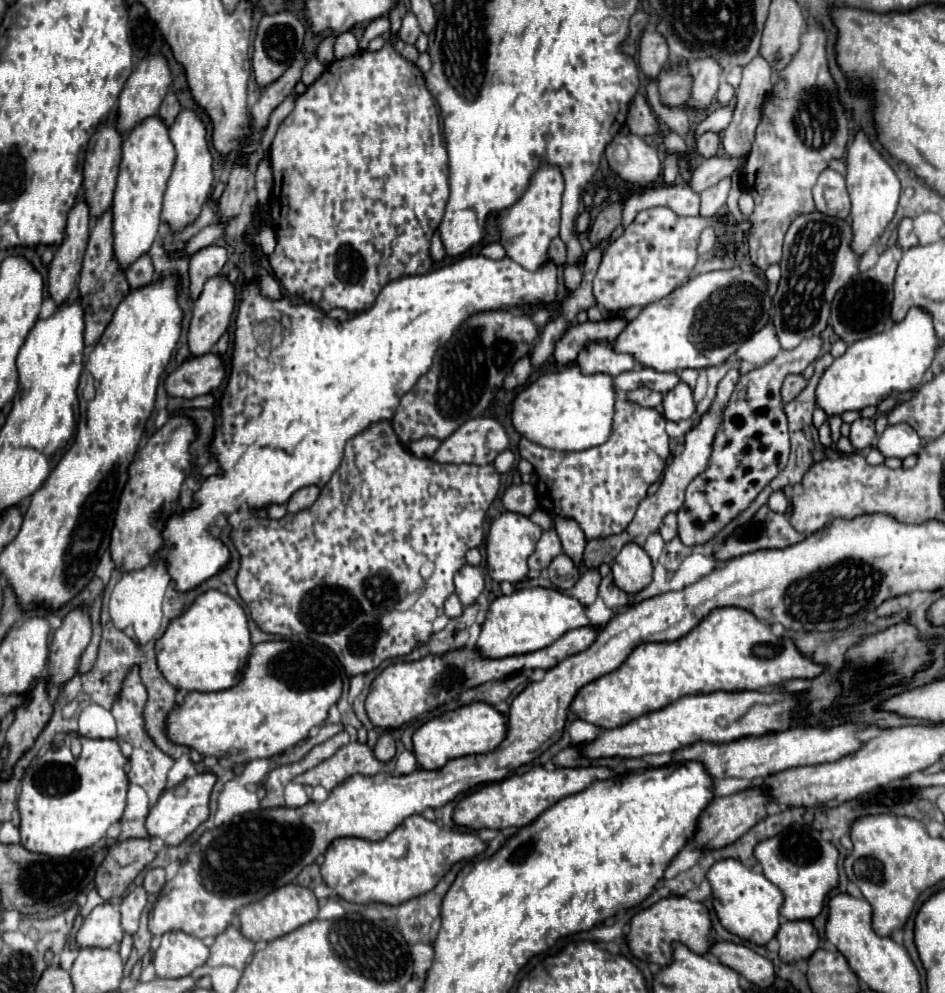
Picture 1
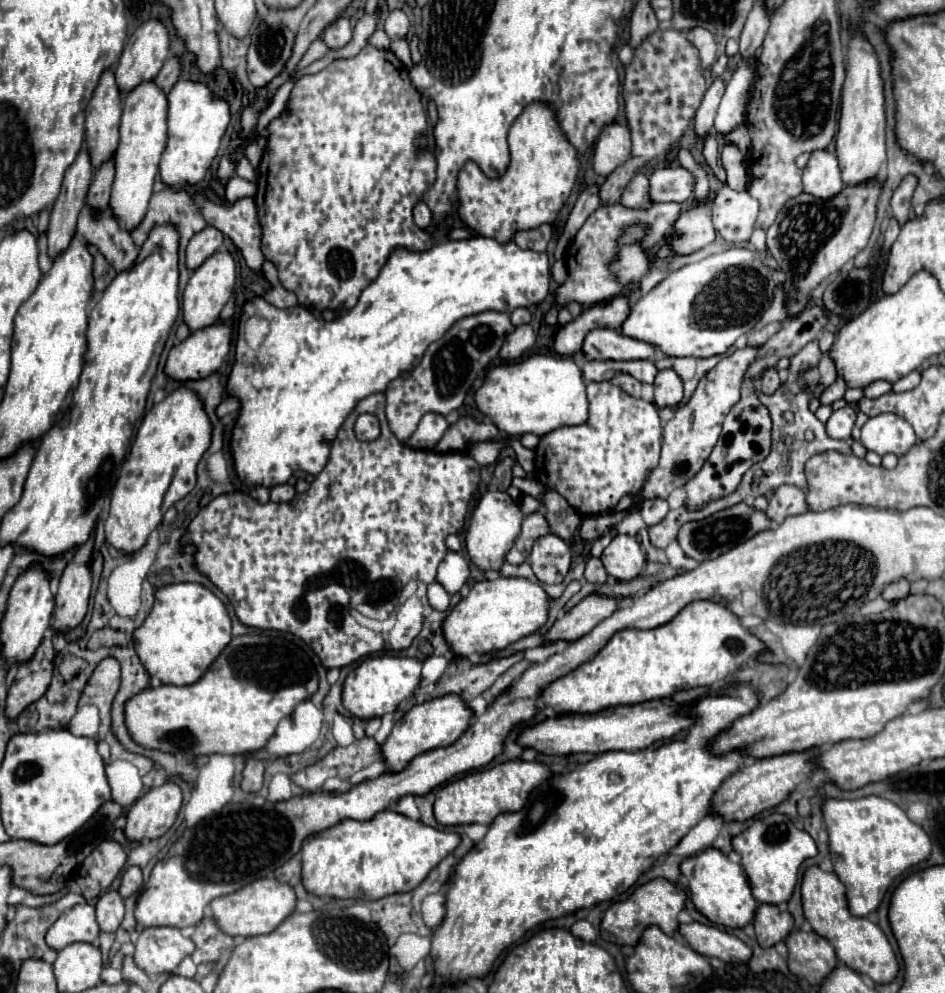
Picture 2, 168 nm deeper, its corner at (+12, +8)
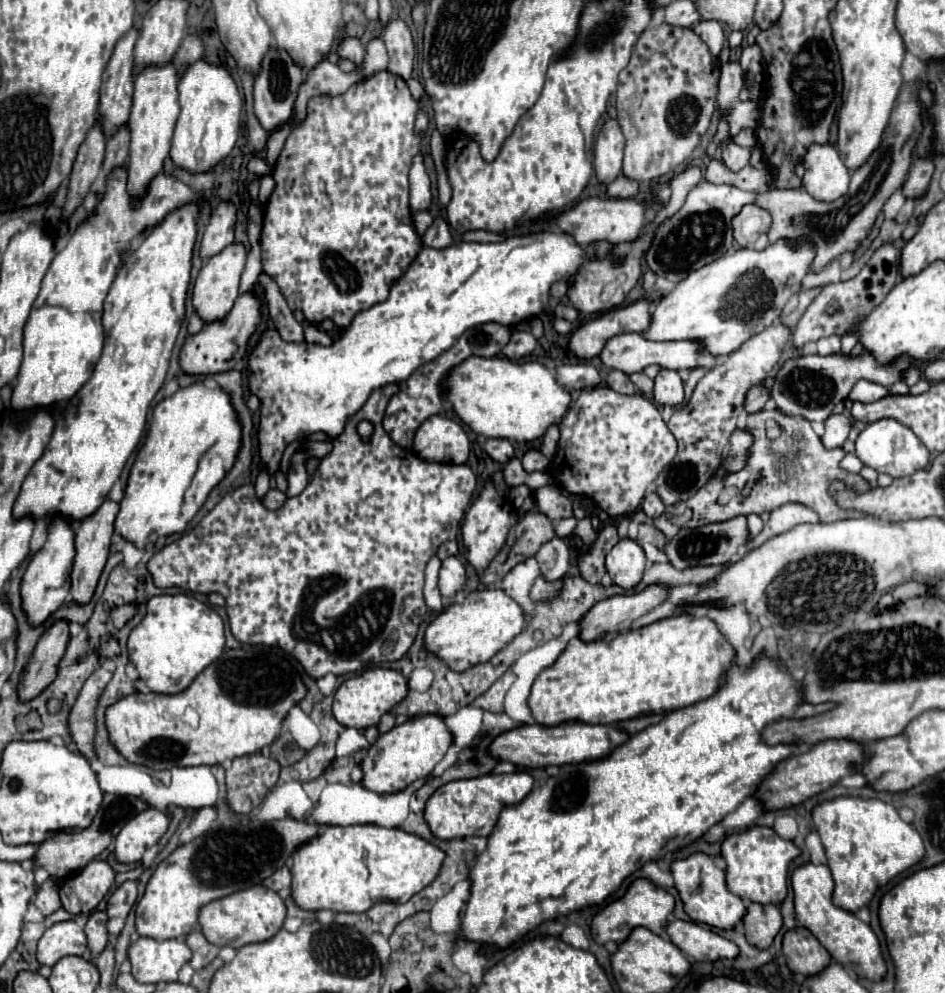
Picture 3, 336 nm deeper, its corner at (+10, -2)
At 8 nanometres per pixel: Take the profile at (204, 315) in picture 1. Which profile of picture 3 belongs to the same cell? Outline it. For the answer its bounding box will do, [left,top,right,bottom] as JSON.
[192,244,246,324]

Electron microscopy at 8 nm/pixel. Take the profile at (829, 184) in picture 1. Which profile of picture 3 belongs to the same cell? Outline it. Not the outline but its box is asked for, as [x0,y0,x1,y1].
[802,146,850,202]

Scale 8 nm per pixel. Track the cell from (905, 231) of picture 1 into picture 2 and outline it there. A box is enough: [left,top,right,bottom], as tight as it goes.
[892,174,918,224]

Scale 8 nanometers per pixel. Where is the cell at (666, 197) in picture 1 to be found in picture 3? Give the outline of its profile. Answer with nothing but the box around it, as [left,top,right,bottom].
[606,176,640,198]

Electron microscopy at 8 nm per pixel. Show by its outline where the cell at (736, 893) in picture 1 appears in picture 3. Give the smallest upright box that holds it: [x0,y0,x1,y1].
[672,852,746,930]

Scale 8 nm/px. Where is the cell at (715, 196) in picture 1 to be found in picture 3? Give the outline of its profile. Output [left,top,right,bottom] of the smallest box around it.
[722,142,750,172]

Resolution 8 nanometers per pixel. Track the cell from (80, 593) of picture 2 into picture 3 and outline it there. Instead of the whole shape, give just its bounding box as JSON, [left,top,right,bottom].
[70,500,118,606]

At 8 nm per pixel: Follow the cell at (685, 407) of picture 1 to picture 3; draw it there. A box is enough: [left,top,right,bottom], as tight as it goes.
[654,370,684,406]

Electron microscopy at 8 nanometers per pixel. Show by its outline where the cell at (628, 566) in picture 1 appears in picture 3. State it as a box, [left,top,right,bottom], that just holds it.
[606,538,646,590]

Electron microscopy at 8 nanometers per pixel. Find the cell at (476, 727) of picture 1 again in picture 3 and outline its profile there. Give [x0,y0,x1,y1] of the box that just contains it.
[360,714,452,794]

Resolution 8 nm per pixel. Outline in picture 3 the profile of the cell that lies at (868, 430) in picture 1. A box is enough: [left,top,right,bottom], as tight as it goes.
[822,414,852,448]

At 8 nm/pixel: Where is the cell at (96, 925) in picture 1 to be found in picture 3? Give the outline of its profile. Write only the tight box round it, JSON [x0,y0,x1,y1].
[38,920,88,966]

